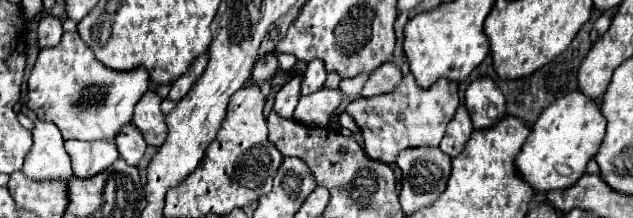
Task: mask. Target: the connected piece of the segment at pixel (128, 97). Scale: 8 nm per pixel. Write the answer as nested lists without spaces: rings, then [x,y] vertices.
[[[65,32],[61,42],[55,48],[43,48],[37,56],[37,62],[29,74],[27,80],[27,108],[37,114],[39,120],[53,122],[61,134],[63,140],[75,138],[75,140],[113,140],[119,130],[131,122],[133,106],[139,102],[139,98],[149,88],[149,74],[145,68],[135,68],[129,72],[115,72],[107,66],[99,64],[95,60],[91,48],[87,48],[79,36],[79,32]]]

